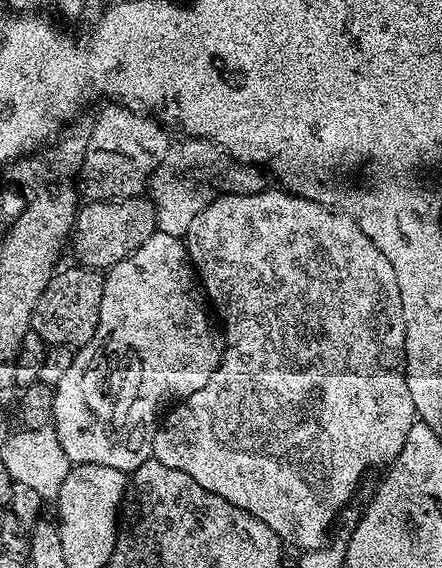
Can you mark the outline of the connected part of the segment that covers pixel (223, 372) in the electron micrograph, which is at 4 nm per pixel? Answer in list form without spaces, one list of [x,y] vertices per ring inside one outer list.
[[[227,191],[222,194],[226,196],[215,195],[204,206],[204,210],[200,210],[200,214],[192,218],[192,226],[188,226],[184,237],[186,253],[190,255],[197,279],[220,324],[222,319],[222,361],[212,378],[208,378],[208,382],[204,382],[204,386],[200,386],[196,394],[175,403],[167,411],[171,411],[167,416],[165,413],[154,434],[153,459],[164,462],[164,466],[172,470],[184,470],[184,474],[196,478],[196,482],[200,482],[204,490],[212,490],[212,494],[220,494],[228,502],[232,502],[232,506],[248,510],[248,514],[260,518],[260,522],[264,522],[268,530],[275,532],[282,539],[283,545],[290,547],[291,544],[297,550],[317,550],[327,543],[326,531],[333,526],[342,507],[353,498],[362,475],[369,468],[381,469],[389,465],[396,454],[400,454],[400,446],[404,446],[404,438],[408,438],[408,430],[412,430],[416,413],[412,406],[412,394],[408,394],[404,310],[392,262],[384,258],[376,242],[372,242],[372,238],[368,238],[368,234],[364,234],[364,230],[360,230],[360,226],[350,216],[324,204],[317,204],[315,200],[306,200],[303,196],[282,191]]]

